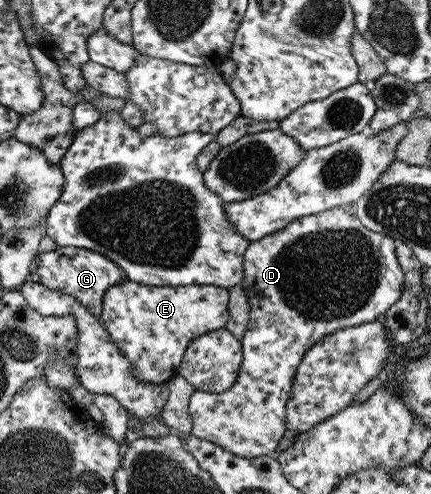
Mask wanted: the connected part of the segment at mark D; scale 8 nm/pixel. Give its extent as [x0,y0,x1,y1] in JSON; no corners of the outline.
[188,207,405,458]

